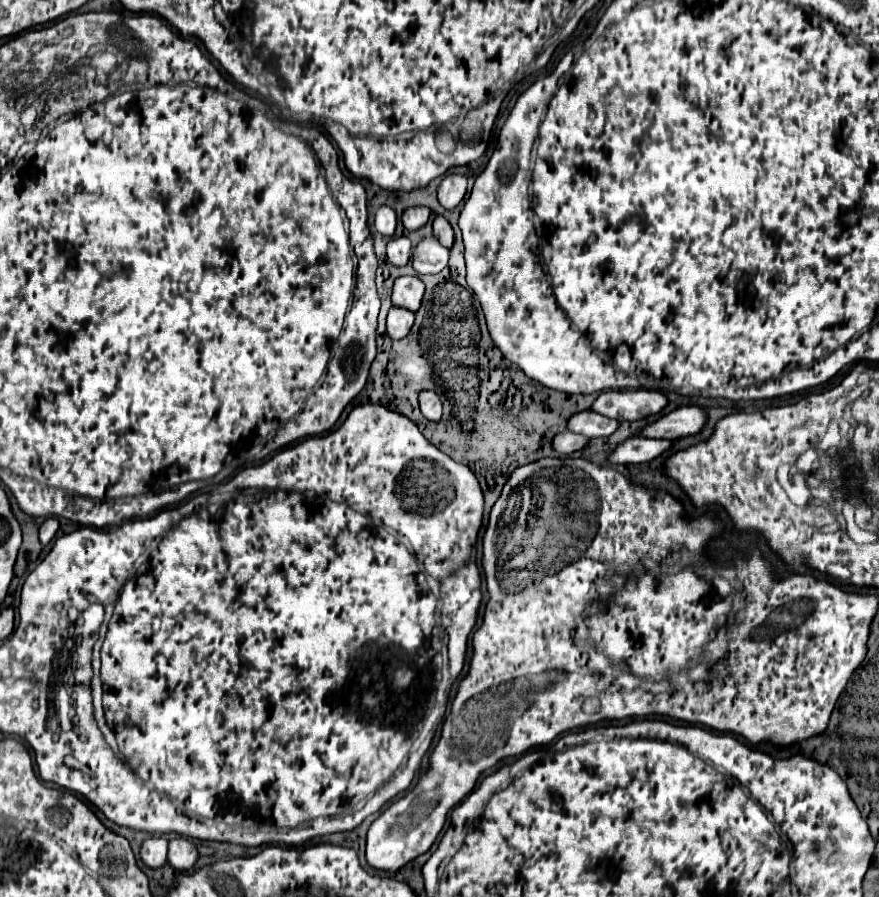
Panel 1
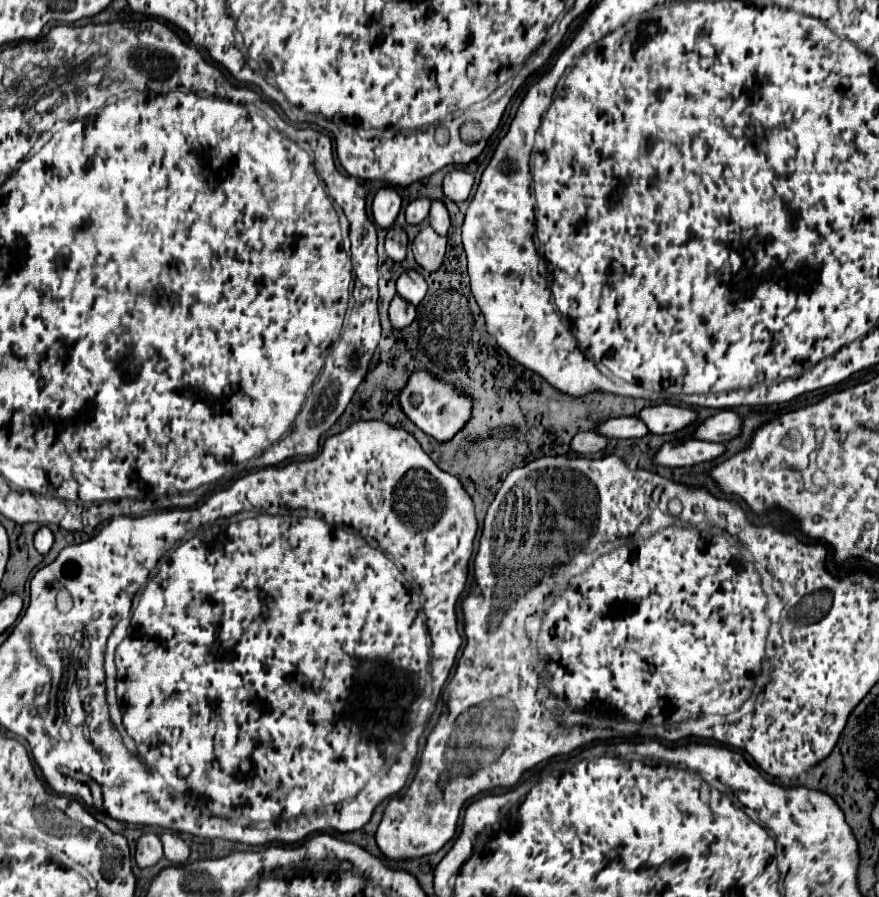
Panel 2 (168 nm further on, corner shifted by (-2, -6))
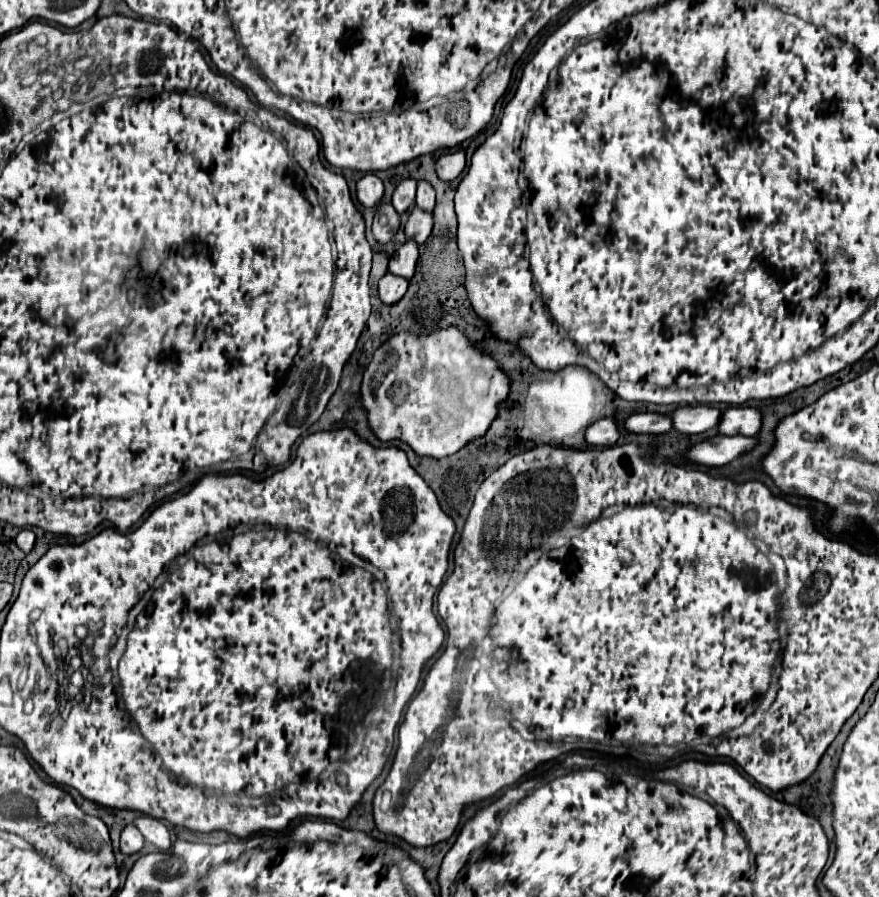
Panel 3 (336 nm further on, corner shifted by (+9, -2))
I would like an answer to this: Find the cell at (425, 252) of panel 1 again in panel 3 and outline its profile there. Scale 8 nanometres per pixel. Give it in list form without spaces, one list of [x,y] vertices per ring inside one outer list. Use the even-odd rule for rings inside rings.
[[[415,206],[411,210],[411,216],[409,216],[407,224],[405,224],[405,236],[413,238],[413,242],[417,242],[421,246],[429,238],[431,230],[433,230],[433,216]]]

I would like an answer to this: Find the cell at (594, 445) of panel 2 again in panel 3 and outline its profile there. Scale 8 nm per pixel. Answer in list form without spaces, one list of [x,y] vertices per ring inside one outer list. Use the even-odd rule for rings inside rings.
[[[603,418],[593,422],[589,430],[585,430],[585,440],[591,446],[613,446],[619,438],[619,428],[613,418]]]

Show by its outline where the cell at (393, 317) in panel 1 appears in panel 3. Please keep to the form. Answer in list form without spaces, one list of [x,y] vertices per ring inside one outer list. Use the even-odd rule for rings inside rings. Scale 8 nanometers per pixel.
[[[385,274],[381,280],[379,280],[379,298],[385,306],[393,306],[397,304],[405,292],[407,292],[407,280],[403,278],[397,278],[393,274]]]

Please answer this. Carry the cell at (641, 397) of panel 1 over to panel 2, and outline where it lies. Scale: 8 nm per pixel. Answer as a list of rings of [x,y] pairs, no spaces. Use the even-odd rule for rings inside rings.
[[[660,404],[660,406],[650,406],[644,408],[638,418],[646,422],[652,434],[672,434],[678,430],[684,430],[692,426],[698,418],[698,414],[690,408],[680,408],[680,406],[670,406],[670,404]]]

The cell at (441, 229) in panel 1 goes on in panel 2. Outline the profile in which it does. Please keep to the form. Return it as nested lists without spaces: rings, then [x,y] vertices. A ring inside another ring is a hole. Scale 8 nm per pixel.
[[[434,200],[432,202],[432,208],[430,208],[430,226],[438,232],[438,234],[448,234],[448,228],[450,228],[450,218],[448,218],[448,210],[444,206],[442,200]]]

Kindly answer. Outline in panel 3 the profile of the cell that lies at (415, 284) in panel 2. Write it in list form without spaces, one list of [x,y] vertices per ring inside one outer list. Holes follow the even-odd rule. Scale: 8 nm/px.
[[[405,242],[389,260],[389,274],[397,274],[401,278],[405,278],[407,282],[413,278],[415,274],[415,264],[417,264],[417,244],[415,242]]]

